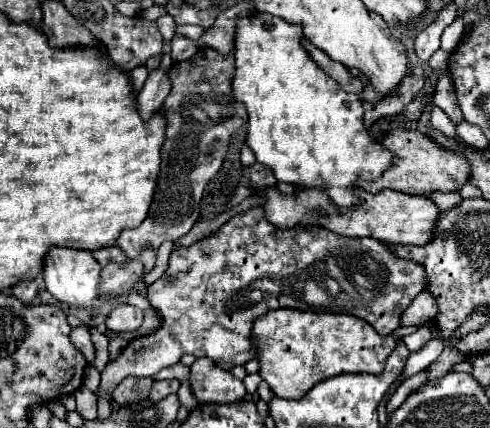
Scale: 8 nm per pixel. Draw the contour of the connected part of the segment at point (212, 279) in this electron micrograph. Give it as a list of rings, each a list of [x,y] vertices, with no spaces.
[[[252,208],[252,210],[246,210],[242,214],[236,214],[232,216],[222,228],[220,232],[188,246],[188,248],[178,248],[172,252],[170,256],[170,264],[168,264],[168,270],[164,272],[164,276],[160,280],[156,280],[146,296],[150,300],[150,304],[156,308],[156,312],[160,316],[164,316],[164,324],[150,336],[142,336],[142,338],[136,338],[132,342],[128,342],[128,346],[122,350],[122,354],[114,360],[114,362],[108,362],[108,366],[102,370],[102,380],[100,380],[100,386],[98,390],[94,392],[96,398],[102,398],[102,396],[112,396],[114,392],[114,386],[118,386],[118,382],[122,382],[124,378],[128,376],[154,376],[158,374],[162,368],[166,366],[172,366],[172,364],[178,364],[180,358],[184,354],[192,354],[196,358],[200,356],[206,356],[206,358],[212,358],[216,360],[216,364],[224,370],[232,370],[234,366],[244,366],[244,362],[248,362],[250,358],[256,356],[256,342],[254,342],[254,332],[252,332],[252,324],[254,324],[254,318],[260,318],[266,314],[266,310],[278,310],[278,308],[294,308],[294,310],[302,310],[302,312],[336,312],[336,314],[352,314],[352,316],[358,316],[362,320],[366,320],[368,324],[374,326],[374,330],[378,330],[378,334],[390,334],[394,332],[398,326],[400,326],[400,316],[402,312],[408,308],[408,304],[412,302],[412,298],[422,292],[422,276],[426,276],[426,270],[422,270],[422,266],[418,266],[416,262],[410,262],[406,258],[396,258],[396,254],[390,250],[388,244],[384,244],[382,240],[374,240],[374,238],[348,238],[348,236],[338,236],[330,230],[324,230],[324,240],[322,236],[318,234],[318,240],[312,240],[308,244],[308,248],[302,248],[296,240],[296,230],[290,228],[290,230],[280,230],[276,228],[274,224],[270,224],[266,220],[266,212],[264,208]]]

